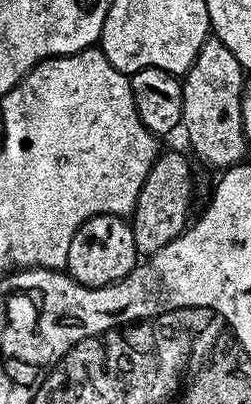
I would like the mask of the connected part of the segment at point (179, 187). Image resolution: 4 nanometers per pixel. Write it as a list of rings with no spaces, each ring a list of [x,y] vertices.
[[[160,151],[159,157],[153,162],[149,174],[145,178],[145,186],[141,186],[141,194],[137,194],[135,211],[129,217],[129,223],[133,230],[133,242],[137,250],[144,257],[152,256],[161,246],[169,246],[173,238],[182,234],[183,229],[188,227],[191,212],[191,164],[179,152]]]

